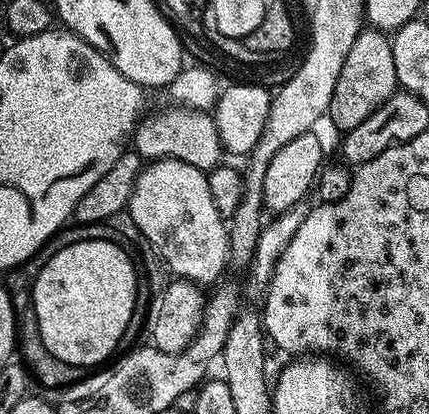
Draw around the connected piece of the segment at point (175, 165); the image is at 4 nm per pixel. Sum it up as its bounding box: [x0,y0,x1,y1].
[128,158,230,288]

